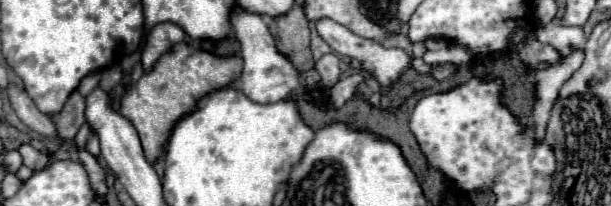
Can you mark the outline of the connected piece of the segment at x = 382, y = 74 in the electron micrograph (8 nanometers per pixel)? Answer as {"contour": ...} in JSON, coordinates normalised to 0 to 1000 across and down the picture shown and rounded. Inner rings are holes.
{"contour":[[[540,92],[520,102],[520,112],[517,112],[517,141],[520,141],[524,180],[527,180],[553,267],[566,267],[566,277],[586,286],[589,316],[592,316],[589,335],[592,335],[592,345],[602,345],[602,354],[622,403],[622,422],[642,422],[642,413],[655,383],[658,345],[668,335],[668,325],[681,335],[681,345],[691,354],[691,364],[714,345],[714,316],[700,316],[700,306],[694,306],[687,277],[674,277],[674,267],[668,267],[668,257],[664,257],[661,238],[655,238],[655,228],[628,228],[628,218],[612,209],[612,199],[606,199],[606,189],[592,189],[592,180],[579,170],[576,150],[570,150],[563,121],[553,121],[553,112],[540,102]]]}

